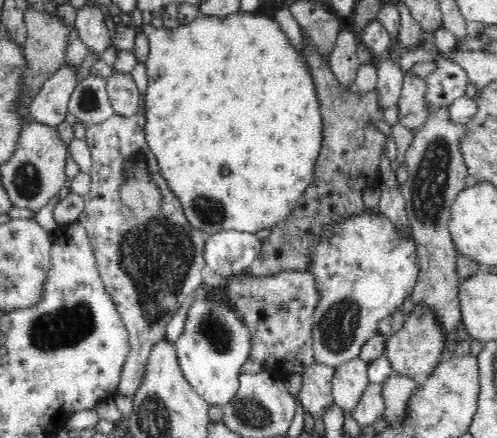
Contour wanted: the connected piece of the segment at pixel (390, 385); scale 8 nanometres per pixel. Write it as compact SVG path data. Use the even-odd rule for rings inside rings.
M392 373L386 378L381 388L386 421L392 422L404 412L408 400L416 392L416 380Z

